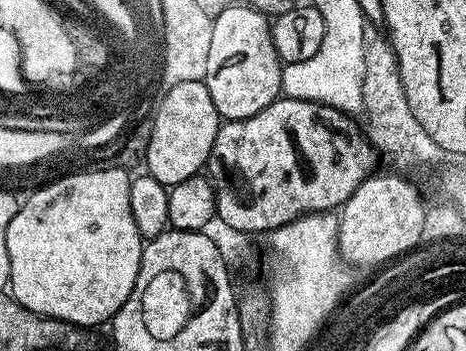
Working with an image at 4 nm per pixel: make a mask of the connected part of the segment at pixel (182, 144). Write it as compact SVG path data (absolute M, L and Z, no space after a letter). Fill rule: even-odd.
M205 81L178 83L165 93L152 114L152 136L145 162L151 176L169 188L180 184L180 180L188 180L209 163L220 119Z

